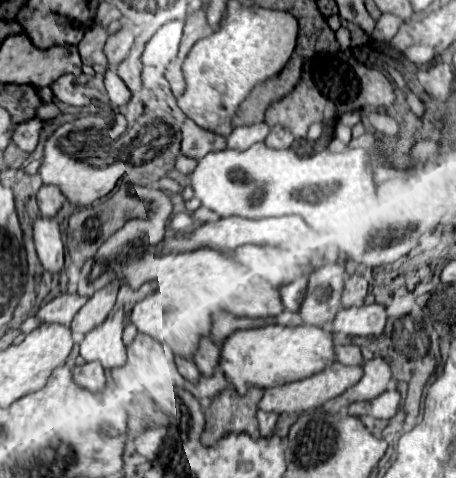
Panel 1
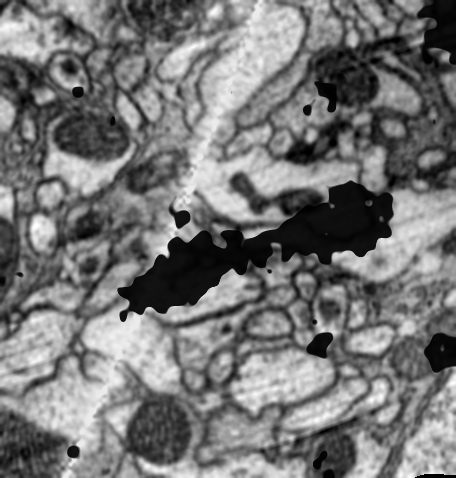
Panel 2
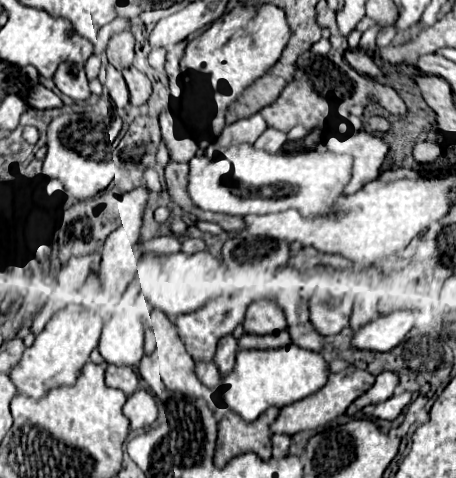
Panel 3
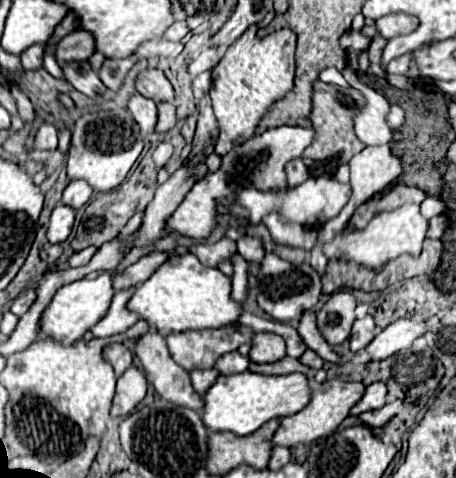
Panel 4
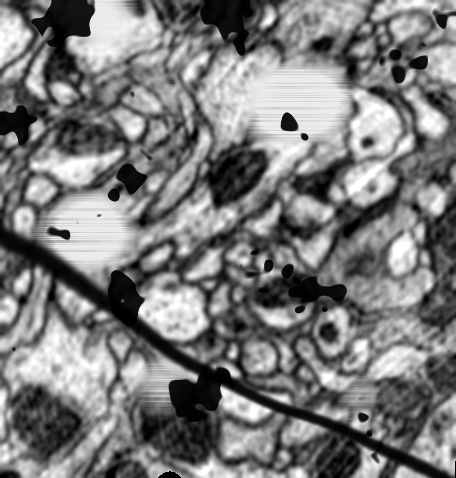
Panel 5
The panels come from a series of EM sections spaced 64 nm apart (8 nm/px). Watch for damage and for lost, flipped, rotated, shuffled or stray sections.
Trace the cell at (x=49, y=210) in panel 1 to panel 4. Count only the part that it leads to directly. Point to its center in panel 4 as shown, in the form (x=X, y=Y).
(x=77, y=194)

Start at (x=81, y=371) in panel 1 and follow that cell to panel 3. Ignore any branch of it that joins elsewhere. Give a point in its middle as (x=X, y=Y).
(x=123, y=378)

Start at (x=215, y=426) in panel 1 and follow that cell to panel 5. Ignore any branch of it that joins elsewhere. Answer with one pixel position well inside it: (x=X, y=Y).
(x=236, y=441)

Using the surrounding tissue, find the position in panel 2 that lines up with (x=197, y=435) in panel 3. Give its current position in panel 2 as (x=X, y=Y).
(x=182, y=432)

